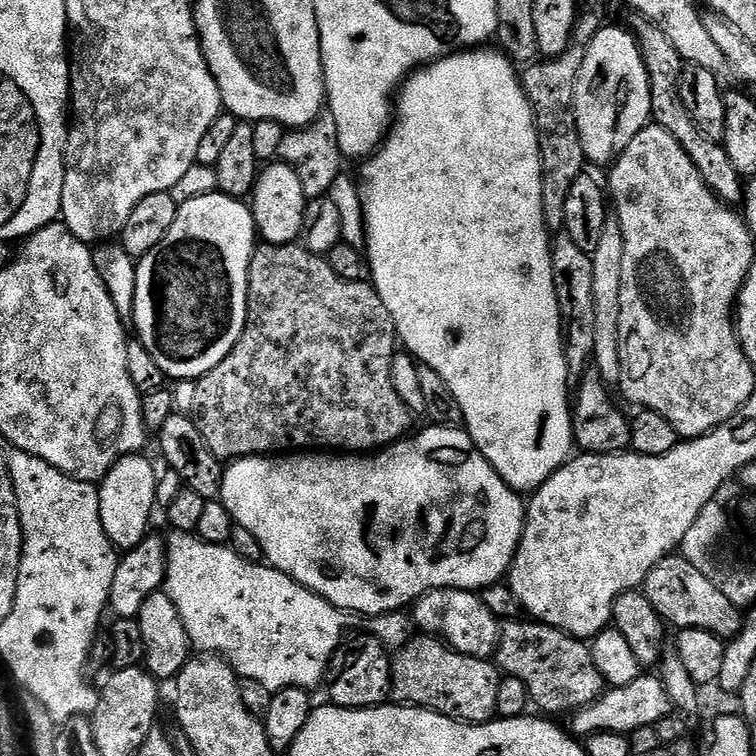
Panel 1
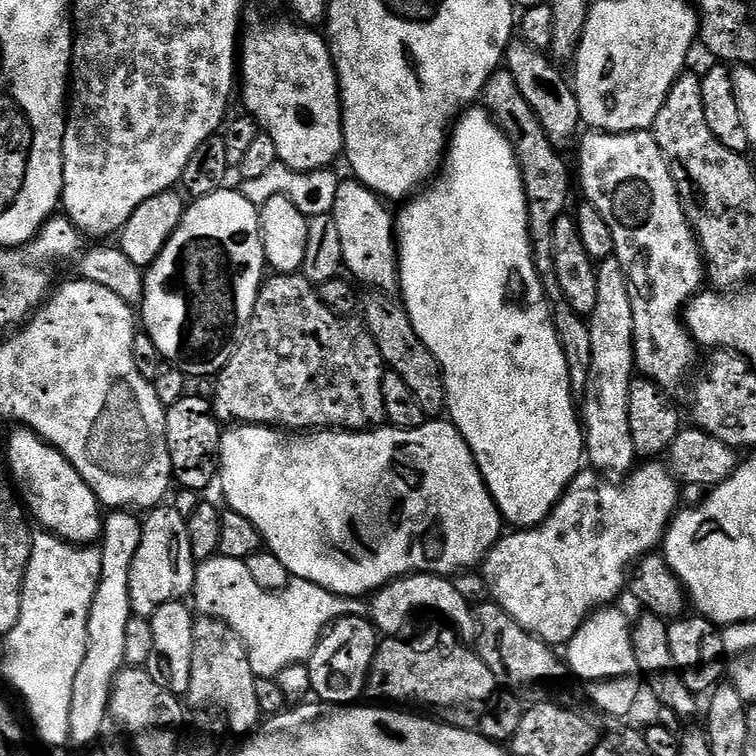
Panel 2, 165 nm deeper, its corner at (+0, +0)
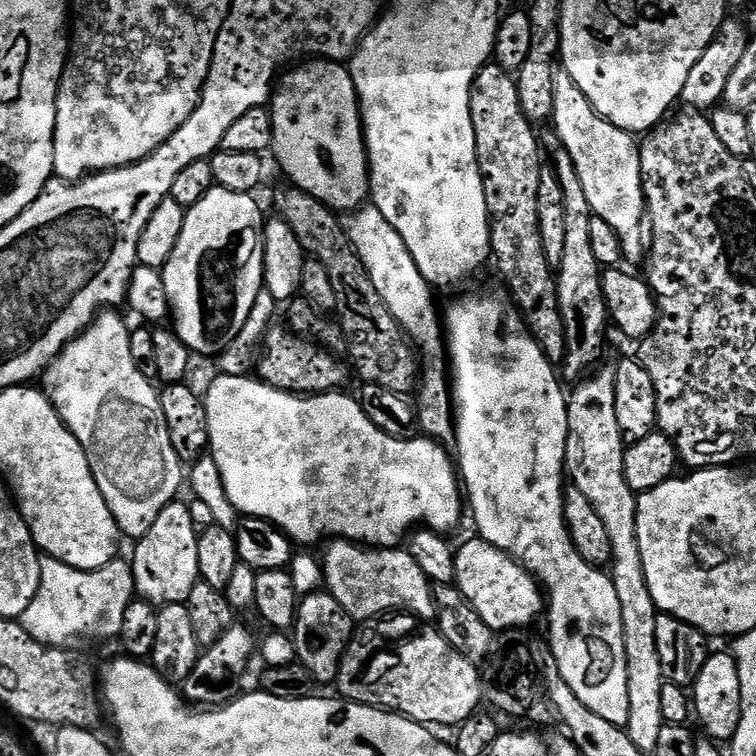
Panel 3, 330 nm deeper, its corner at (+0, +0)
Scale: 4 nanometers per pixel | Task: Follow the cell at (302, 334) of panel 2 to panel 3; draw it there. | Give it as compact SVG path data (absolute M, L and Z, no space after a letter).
M272 326L264 335L254 368L259 379L278 390L302 396L315 396L321 392L334 392L345 387L343 384L348 380L348 372L350 376L350 368L340 359L337 353L329 352L319 344L313 344L287 326Z

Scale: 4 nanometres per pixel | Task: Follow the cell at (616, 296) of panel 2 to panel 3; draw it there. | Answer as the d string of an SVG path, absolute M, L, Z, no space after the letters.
M600 366L587 378L579 381L568 396L568 437L566 438L566 458L564 467L571 487L582 490L582 495L590 502L594 514L602 518L604 537L610 542L612 559L610 575L614 590L618 593L618 606L622 606L622 642L626 642L626 676L630 694L630 718L626 731L634 745L647 754L655 753L662 726L662 686L666 683L662 674L662 662L658 658L657 627L658 611L654 598L650 598L650 586L646 584L646 570L642 566L642 550L638 550L638 518L636 517L637 493L630 490L624 469L625 443L622 430L618 430L618 417L614 406L615 367Z

